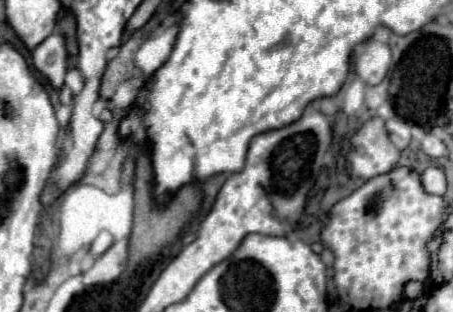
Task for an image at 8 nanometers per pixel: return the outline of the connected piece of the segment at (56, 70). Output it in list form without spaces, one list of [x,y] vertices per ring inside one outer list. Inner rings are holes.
[[[54,32],[48,36],[42,44],[38,44],[32,52],[34,66],[52,82],[56,90],[64,84],[66,76],[66,64],[68,64],[68,52],[66,52],[66,40],[60,32]]]

